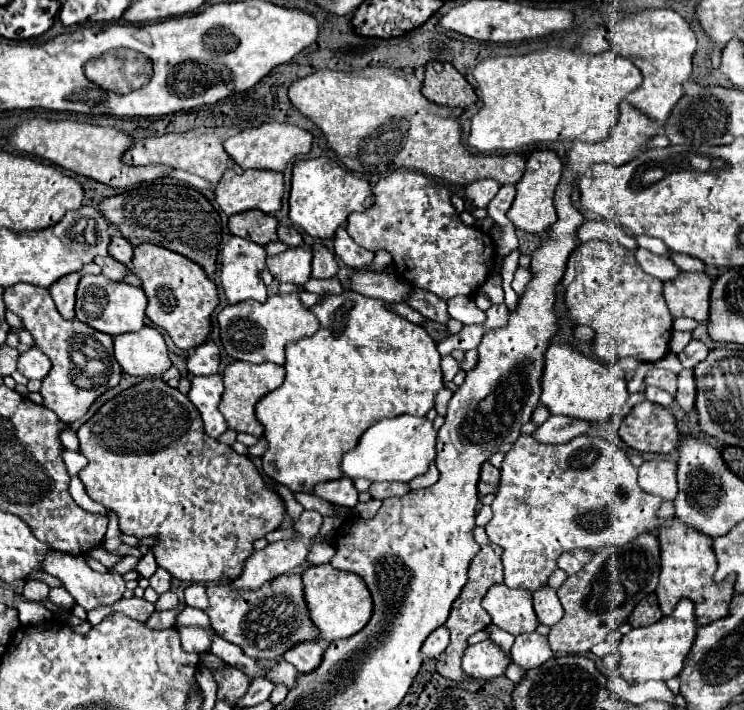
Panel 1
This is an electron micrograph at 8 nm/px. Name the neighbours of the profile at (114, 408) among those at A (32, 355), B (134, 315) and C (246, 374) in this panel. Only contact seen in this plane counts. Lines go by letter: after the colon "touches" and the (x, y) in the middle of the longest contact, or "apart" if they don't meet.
A: apart
B: apart
C: touches (222, 443)

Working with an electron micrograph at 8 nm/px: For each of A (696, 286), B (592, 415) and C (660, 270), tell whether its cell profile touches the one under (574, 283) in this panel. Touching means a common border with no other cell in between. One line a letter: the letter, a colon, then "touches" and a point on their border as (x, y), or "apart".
A: touches (665, 302)
B: touches (601, 360)
C: touches (643, 268)

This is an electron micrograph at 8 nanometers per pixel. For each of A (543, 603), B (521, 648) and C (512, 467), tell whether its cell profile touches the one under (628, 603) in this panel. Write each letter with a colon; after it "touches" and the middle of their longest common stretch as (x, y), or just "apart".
A: touches (562, 608)
B: touches (549, 645)
C: touches (625, 544)

